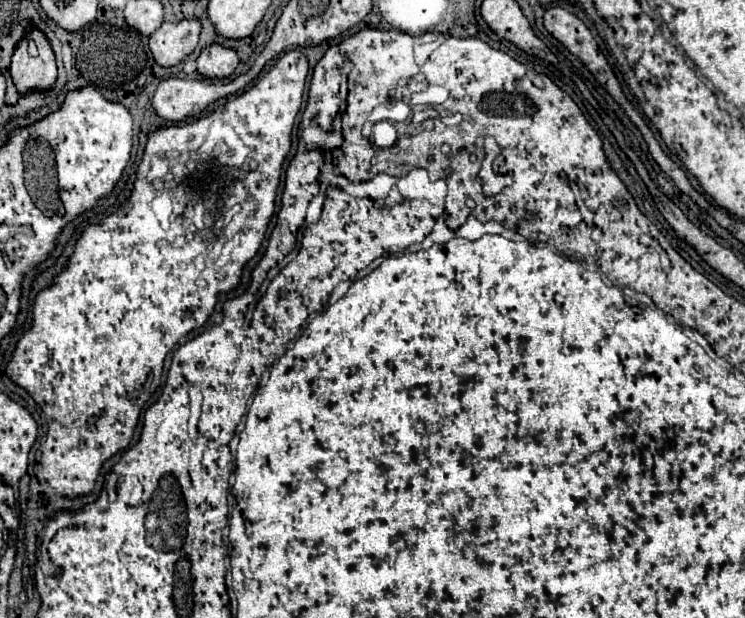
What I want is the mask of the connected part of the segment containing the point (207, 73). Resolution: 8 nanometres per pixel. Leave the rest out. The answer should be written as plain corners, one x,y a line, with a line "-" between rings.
212,44
200,52
196,58
196,68
204,78
228,78
236,70
238,62
240,60
234,50

